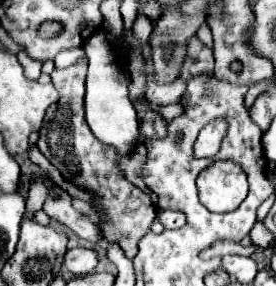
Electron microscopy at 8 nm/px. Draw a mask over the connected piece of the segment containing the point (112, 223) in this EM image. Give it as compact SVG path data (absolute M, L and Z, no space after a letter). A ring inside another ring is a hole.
M81 61L79 65L67 67L67 69L55 69L51 73L53 85L59 91L59 103L53 105L47 111L47 117L43 119L41 137L39 137L39 151L61 171L61 175L73 183L75 187L81 187L95 195L93 199L93 211L99 215L97 227L101 231L101 237L105 243L119 243L123 253L133 259L137 255L137 243L143 235L149 233L151 223L155 221L155 207L151 205L151 199L135 185L127 183L127 179L115 169L115 147L101 143L89 129L85 121L85 73L87 63ZM67 111L69 117L61 119L57 113Z

